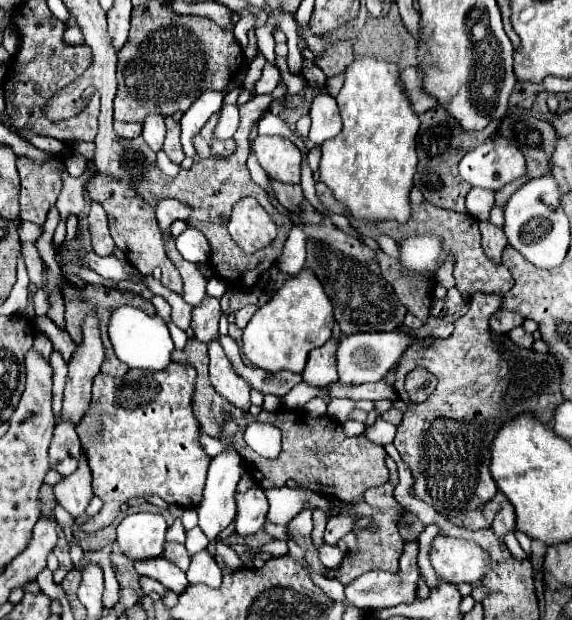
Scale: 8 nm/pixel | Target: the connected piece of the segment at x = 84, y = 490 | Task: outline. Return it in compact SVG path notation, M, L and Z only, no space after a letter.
M80 458L78 470L54 486L56 502L74 518L82 518L86 514L88 502L92 500L92 474L86 458Z

